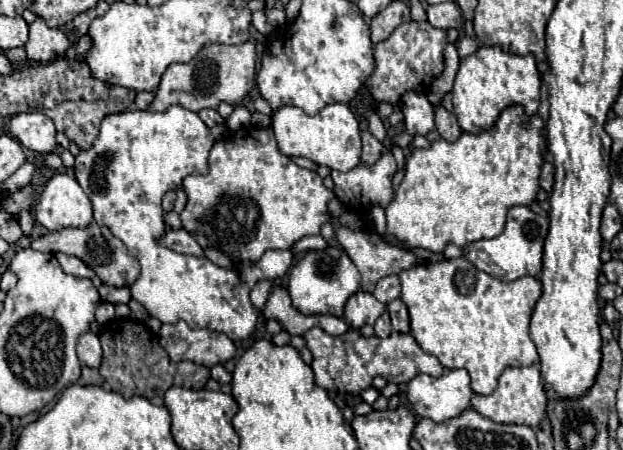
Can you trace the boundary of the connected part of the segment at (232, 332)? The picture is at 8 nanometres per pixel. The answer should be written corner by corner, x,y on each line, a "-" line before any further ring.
179,105
169,107
165,113
151,113
151,111
115,113
103,119
95,143
89,149
83,149
75,157
75,177
93,203
95,221
99,225
107,225
109,231
125,243
129,253
137,257
141,265
141,275
131,285
131,293
133,293
133,299
139,301
149,311
151,317
159,319
161,323
171,323
171,325
175,325
177,321
185,321
191,329
207,327
211,331
221,331
231,339
245,339
251,335
255,321
257,321
257,309
253,309
249,301
249,291
261,279
283,277
293,265
295,253
291,249
267,251
251,267
238,263
238,265
233,264
229,269
223,269
211,263
207,257
199,259
199,257
183,255
183,253
177,253
159,245
159,239
165,235
163,209
161,209
163,195
169,189
181,187
181,181
187,175
207,175
209,171
207,159
209,159
209,151
213,143
215,139
211,131
207,129
207,125
199,119
199,115

